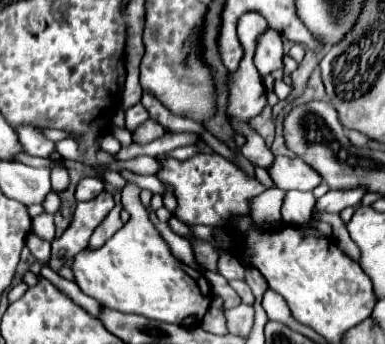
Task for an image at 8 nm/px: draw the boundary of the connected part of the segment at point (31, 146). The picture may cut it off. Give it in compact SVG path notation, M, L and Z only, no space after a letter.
M31 123L17 125L17 137L19 137L19 143L23 145L23 151L29 155L49 157L55 151L55 143L49 141L47 137L43 137L41 127L35 127Z

